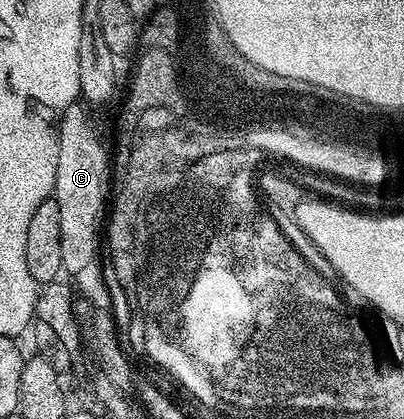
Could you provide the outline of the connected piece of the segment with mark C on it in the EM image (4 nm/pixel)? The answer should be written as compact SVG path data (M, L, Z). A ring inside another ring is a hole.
M81 104L67 107L59 119L57 127L57 171L52 197L59 204L59 221L61 232L61 251L63 252L62 271L66 275L77 274L85 270L97 258L97 249L103 246L103 227L107 222L107 199L111 194L111 154L105 151L103 143L97 139L93 126L89 123L89 114Z

